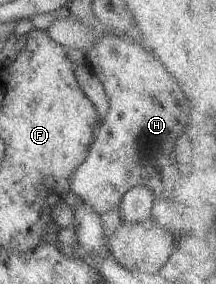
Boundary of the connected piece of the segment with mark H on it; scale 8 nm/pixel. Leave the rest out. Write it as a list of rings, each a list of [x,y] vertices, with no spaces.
[[[117,36],[101,37],[87,52],[84,52],[86,64],[95,78],[101,82],[108,106],[88,148],[85,160],[74,173],[71,173],[70,190],[99,216],[118,206],[122,196],[130,188],[147,188],[154,196],[154,200],[168,199],[172,196],[169,170],[171,160],[167,156],[182,147],[176,142],[176,138],[182,137],[181,131],[186,127],[188,120],[183,112],[181,92],[175,92],[175,82],[169,78],[167,70],[157,60],[151,60],[147,52],[143,52],[139,43],[140,41],[117,38]]]

